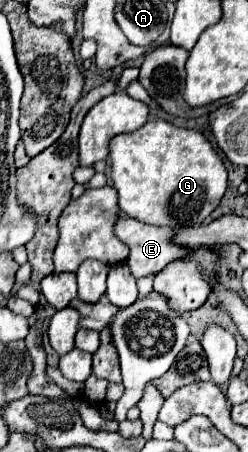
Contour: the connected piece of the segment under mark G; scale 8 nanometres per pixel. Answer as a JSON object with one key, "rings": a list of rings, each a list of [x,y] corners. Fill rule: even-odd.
{"rings":[[[164,119],[148,121],[138,131],[120,133],[110,141],[110,179],[118,191],[118,207],[128,217],[172,229],[200,225],[218,207],[226,191],[226,167],[210,141],[196,129],[180,129]]]}

